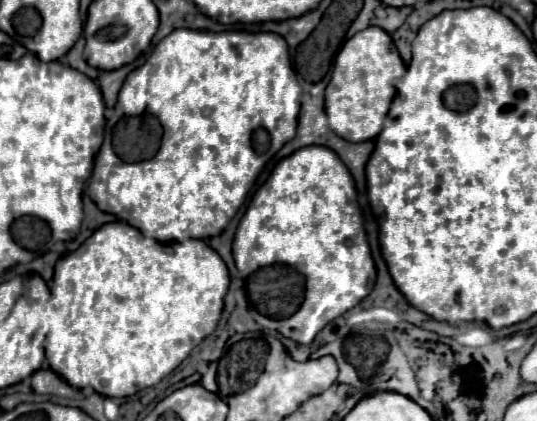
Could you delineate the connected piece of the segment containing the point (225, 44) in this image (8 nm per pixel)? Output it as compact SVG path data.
M173 30L169 36L165 36L153 50L146 63L139 67L139 70L133 70L127 78L125 84L119 92L119 102L115 106L115 112L119 116L143 116L147 110L152 115L159 118L163 126L163 140L159 152L145 162L127 163L119 160L119 156L113 152L112 139L105 140L101 150L95 158L95 168L89 178L87 192L91 200L99 206L99 210L109 212L117 216L119 220L135 226L141 230L145 236L151 236L159 242L183 242L189 238L211 238L217 236L225 230L229 220L237 214L239 206L248 198L248 194L253 190L254 184L277 152L283 148L285 142L289 142L295 136L297 130L297 114L299 114L299 102L301 102L301 86L297 82L295 70L291 68L289 52L287 52L287 42L279 34L271 32L257 32L257 34L247 34L247 32L207 32L207 30Z

